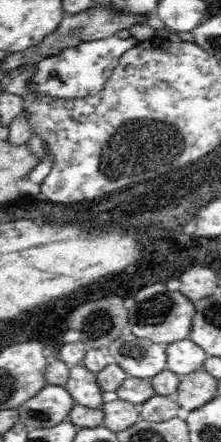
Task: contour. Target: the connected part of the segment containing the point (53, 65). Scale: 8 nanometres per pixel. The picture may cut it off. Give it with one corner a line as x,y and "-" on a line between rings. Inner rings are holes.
113,36
82,43
77,47
62,49
57,55
45,55
43,59
35,61
35,75
29,79
29,92
37,92
39,96
61,98
65,100
83,99
94,96
104,87
111,77
114,67
121,56
139,43
135,38
119,39

